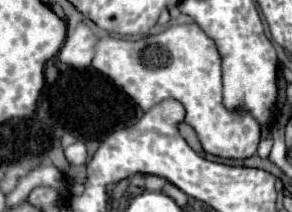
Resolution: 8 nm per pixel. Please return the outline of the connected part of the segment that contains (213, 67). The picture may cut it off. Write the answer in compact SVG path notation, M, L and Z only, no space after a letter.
M174 24L166 28L160 34L146 36L140 40L124 40L124 38L102 38L96 44L96 56L92 60L92 66L108 76L118 88L122 88L144 112L152 106L160 104L162 100L174 98L178 100L186 110L186 124L190 124L202 148L218 158L230 158L230 160L244 160L258 152L262 128L254 116L240 110L228 110L222 102L222 56L218 52L216 42L198 26L198 24Z

